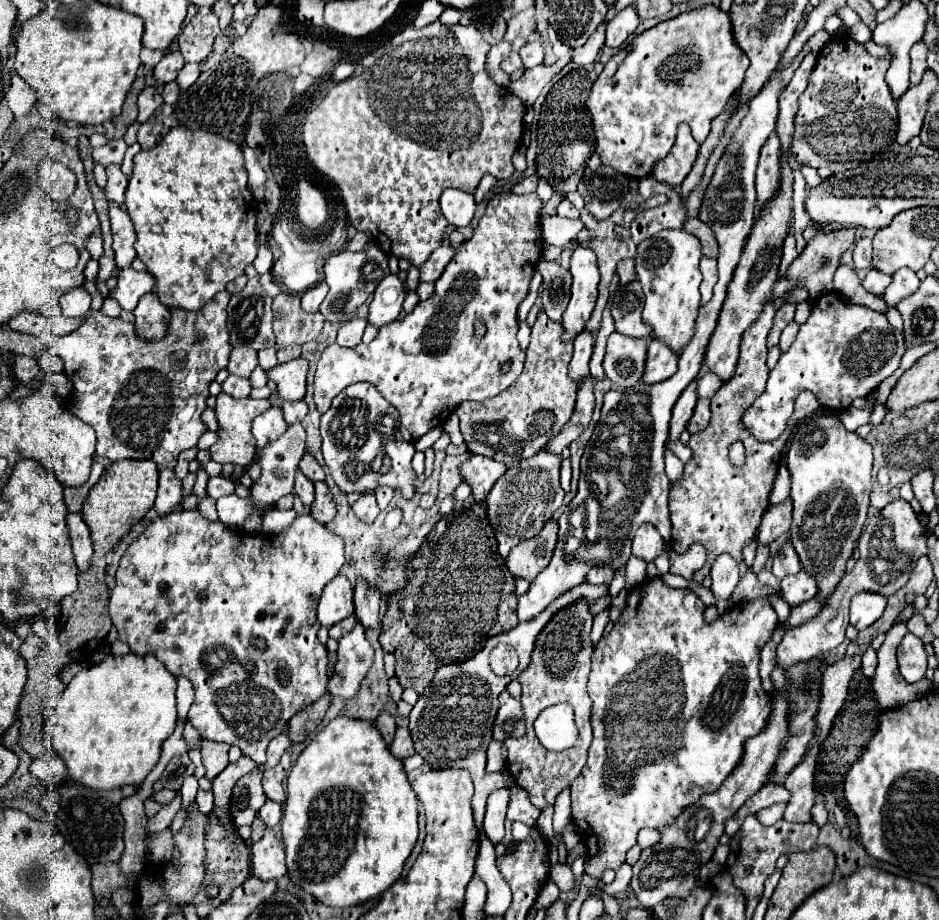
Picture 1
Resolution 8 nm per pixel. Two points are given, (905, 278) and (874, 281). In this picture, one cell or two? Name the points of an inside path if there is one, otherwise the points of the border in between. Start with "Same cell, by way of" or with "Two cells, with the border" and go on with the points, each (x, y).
Two cells, with the border (882, 297), (882, 295), (885, 293), (885, 290), (887, 289), (887, 286), (889, 286), (889, 284), (891, 283), (892, 275)

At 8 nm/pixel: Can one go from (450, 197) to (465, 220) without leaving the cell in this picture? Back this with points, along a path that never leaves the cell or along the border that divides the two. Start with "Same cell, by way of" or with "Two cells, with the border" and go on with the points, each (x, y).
Same cell, by way of (456, 205)

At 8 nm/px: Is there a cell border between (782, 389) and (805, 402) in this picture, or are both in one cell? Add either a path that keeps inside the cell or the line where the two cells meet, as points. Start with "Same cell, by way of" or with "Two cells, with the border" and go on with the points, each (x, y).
Two cells, with the border (764, 442), (775, 441), (781, 434), (784, 434), (787, 422), (794, 411), (795, 399), (802, 391), (811, 391), (815, 394), (820, 405)

